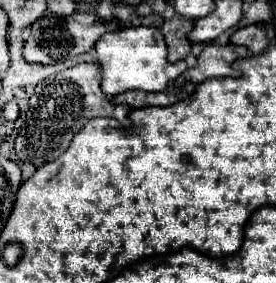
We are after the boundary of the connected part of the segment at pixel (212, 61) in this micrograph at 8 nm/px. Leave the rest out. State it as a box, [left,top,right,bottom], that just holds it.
[190,44,238,84]

